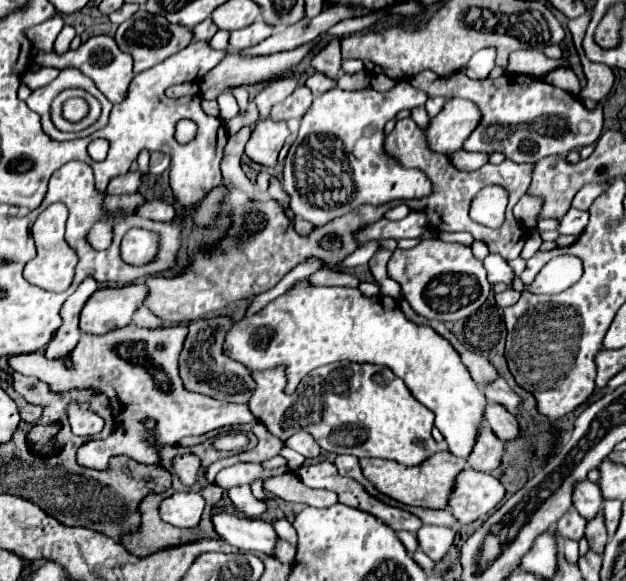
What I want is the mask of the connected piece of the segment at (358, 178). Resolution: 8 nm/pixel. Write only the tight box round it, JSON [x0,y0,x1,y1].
[283,82,433,226]

